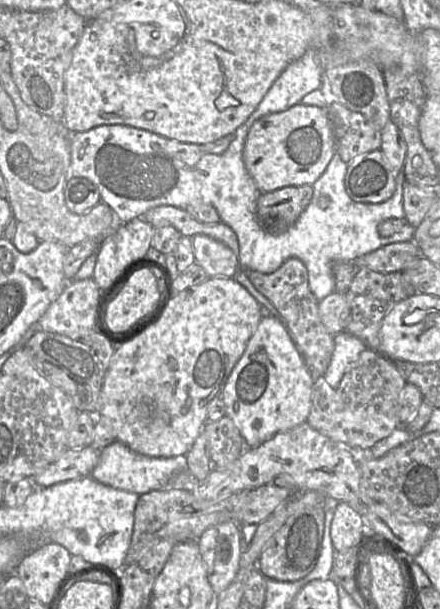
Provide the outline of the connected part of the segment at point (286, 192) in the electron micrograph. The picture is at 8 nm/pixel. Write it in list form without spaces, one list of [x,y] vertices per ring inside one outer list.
[[[312,185],[287,186],[261,193],[256,204],[260,227],[271,235],[284,233],[297,221],[312,194]]]

